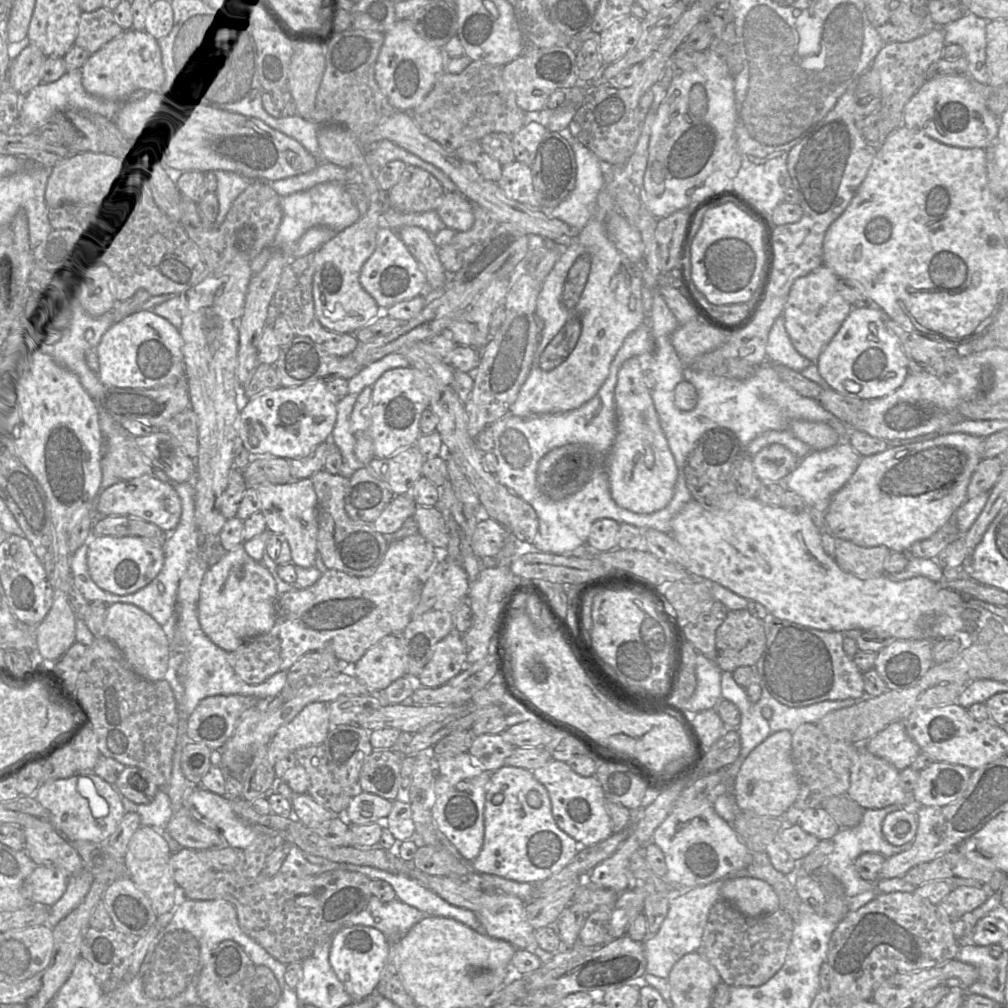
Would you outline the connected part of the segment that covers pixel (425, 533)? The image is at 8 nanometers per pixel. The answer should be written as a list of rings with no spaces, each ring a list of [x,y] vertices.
[[[417,506],[413,516],[418,523],[418,533],[438,551],[444,551],[448,545],[448,536],[440,510],[434,506]]]

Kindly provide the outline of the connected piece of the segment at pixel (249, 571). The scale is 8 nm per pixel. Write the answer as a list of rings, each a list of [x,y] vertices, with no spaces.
[[[238,545],[214,565],[210,566],[201,583],[197,616],[202,631],[219,648],[226,652],[234,652],[245,641],[258,635],[268,633],[276,621],[276,599],[278,592],[273,576],[262,562],[252,559],[243,548]]]

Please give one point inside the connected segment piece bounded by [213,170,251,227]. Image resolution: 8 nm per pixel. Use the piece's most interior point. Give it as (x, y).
(230, 185)

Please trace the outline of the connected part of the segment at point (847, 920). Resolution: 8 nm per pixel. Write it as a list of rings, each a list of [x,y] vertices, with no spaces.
[[[890,892],[890,893],[880,893],[877,895],[877,897],[875,897],[874,899],[872,899],[871,901],[869,901],[867,904],[865,904],[864,906],[862,906],[861,908],[859,908],[856,911],[850,911],[843,919],[841,919],[837,926],[835,927],[831,938],[829,940],[829,944],[828,944],[828,952],[827,952],[827,958],[826,961],[828,962],[828,964],[830,965],[830,986],[828,989],[828,993],[831,996],[832,999],[832,1003],[837,1003],[840,1000],[843,1000],[844,998],[856,998],[859,1000],[870,1000],[872,999],[872,995],[874,993],[874,990],[877,988],[877,986],[883,982],[886,978],[896,974],[896,973],[908,973],[908,972],[914,972],[914,971],[918,971],[918,970],[923,970],[923,969],[928,969],[931,967],[934,967],[936,965],[942,964],[946,961],[949,960],[953,960],[956,959],[958,952],[960,950],[960,944],[959,944],[959,939],[957,939],[952,931],[952,922],[953,920],[956,919],[951,919],[939,906],[939,904],[932,904],[929,900],[922,898],[921,896],[919,896],[918,894],[916,894],[915,892]]]

